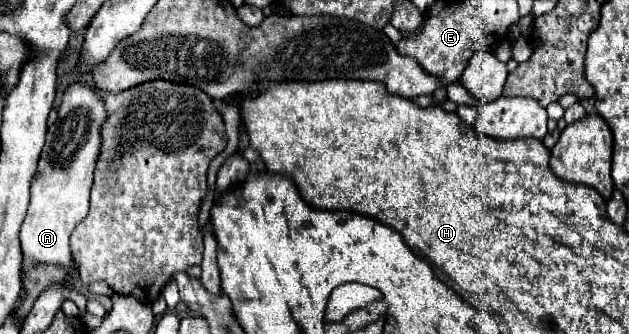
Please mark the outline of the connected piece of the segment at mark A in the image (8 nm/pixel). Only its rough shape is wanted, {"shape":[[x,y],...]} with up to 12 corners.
{"shape":[[65,89],[21,225],[23,271],[75,269],[105,103]]}

